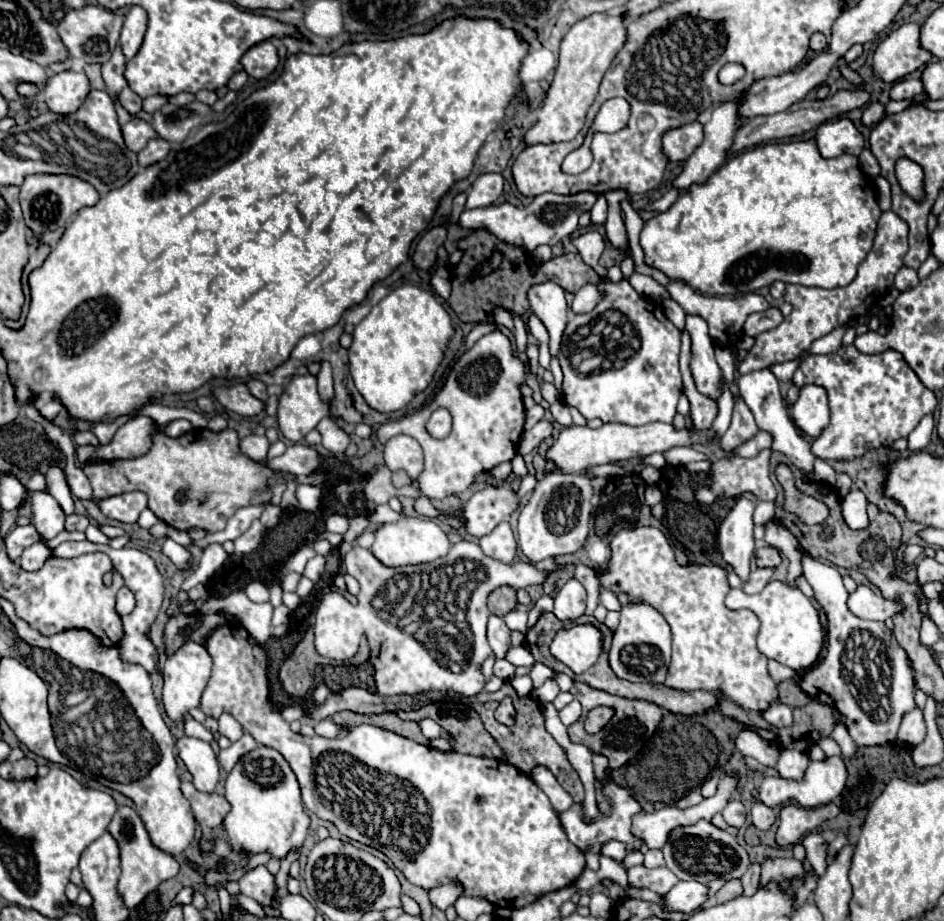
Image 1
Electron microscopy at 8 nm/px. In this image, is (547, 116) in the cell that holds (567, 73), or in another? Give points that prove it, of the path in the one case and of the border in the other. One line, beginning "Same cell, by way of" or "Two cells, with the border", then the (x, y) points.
Same cell, by way of (566, 99), (550, 107)

